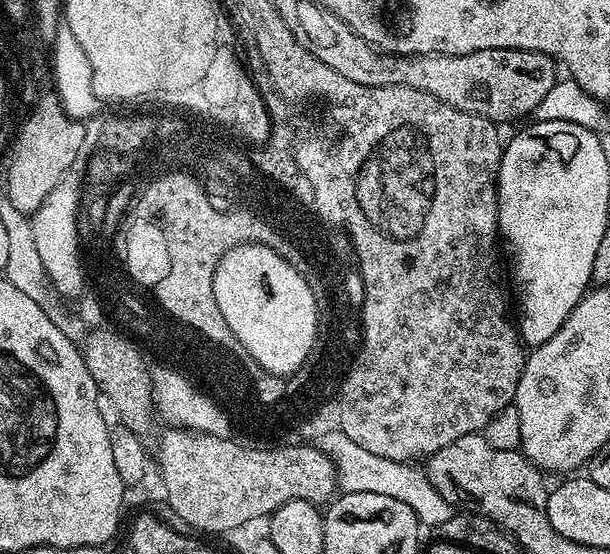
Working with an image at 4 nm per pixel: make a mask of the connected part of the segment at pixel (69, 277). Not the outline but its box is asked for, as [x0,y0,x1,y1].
[30,173,86,299]

